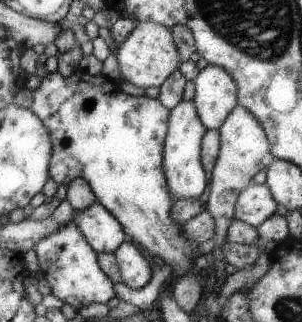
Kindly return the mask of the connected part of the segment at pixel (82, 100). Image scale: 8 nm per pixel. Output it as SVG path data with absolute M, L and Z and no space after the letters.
M76 67L73 75L64 77L59 72L49 73L42 83L32 91L34 101L30 111L38 115L38 119L48 129L52 143L49 175L58 186L69 187L77 178L85 180L99 202L120 224L125 235L144 247L150 254L162 258L172 267L172 275L181 277L195 264L201 264L207 274L213 270L207 268L204 256L193 260L197 245L192 245L184 235L182 226L172 221L170 209L173 201L168 192L166 177L162 169L163 148L168 131L170 110L166 109L158 99L147 96L132 97L120 89L120 85L110 81L104 75L89 75L86 69Z

